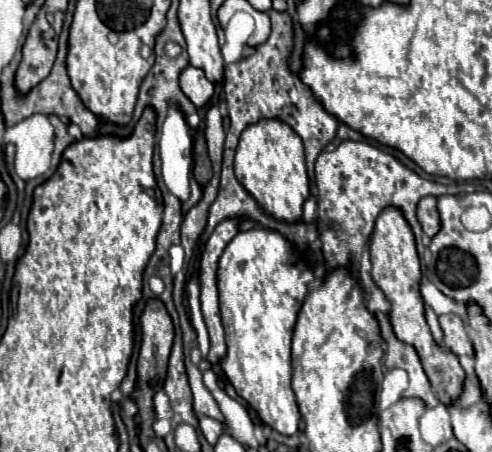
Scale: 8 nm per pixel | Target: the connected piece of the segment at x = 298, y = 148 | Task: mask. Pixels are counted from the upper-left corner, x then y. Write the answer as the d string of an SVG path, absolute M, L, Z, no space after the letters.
M261 120L241 134L235 154L235 176L265 214L287 224L301 220L303 204L309 198L305 152L301 138L285 122Z

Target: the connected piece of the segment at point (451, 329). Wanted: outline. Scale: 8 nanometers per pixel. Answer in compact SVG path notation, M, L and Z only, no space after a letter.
M443 314L443 316L439 316L439 324L445 334L443 342L453 354L457 354L457 356L473 354L473 346L467 340L463 318L459 318L457 314Z

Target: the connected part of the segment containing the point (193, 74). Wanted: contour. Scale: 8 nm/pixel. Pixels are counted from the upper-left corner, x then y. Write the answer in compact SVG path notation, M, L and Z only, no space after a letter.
M187 66L181 72L181 90L187 94L187 98L197 106L205 106L209 98L213 96L213 82L209 82L203 74L203 70L195 66Z

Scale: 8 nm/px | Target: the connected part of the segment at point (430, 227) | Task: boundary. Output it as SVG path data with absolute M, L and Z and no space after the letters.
M425 196L419 200L417 220L429 238L439 232L439 214L437 214L437 198L435 196Z

